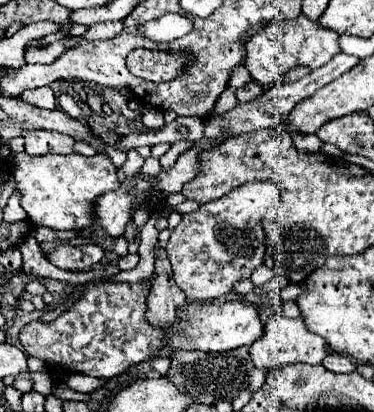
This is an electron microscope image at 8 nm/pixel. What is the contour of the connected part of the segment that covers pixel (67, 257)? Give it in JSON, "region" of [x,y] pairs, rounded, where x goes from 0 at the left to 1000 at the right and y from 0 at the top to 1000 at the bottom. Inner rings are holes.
{"region":[[[168,592],[158,597],[147,612],[136,612],[126,626],[136,631],[136,641],[147,641],[152,650],[168,655],[233,655],[243,650],[243,641],[265,636],[275,626],[275,602],[259,592],[238,592],[238,597],[184,597]]]}

